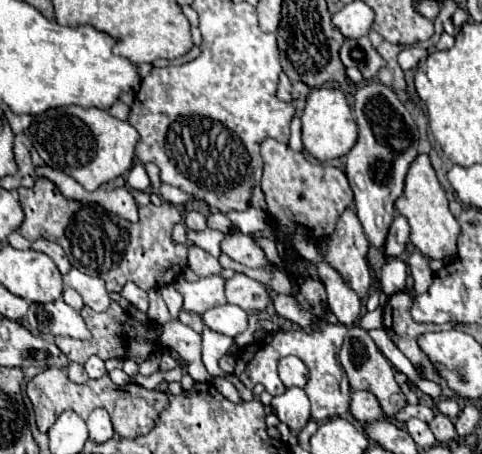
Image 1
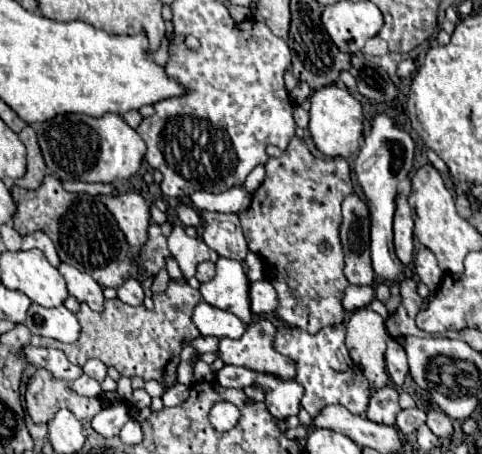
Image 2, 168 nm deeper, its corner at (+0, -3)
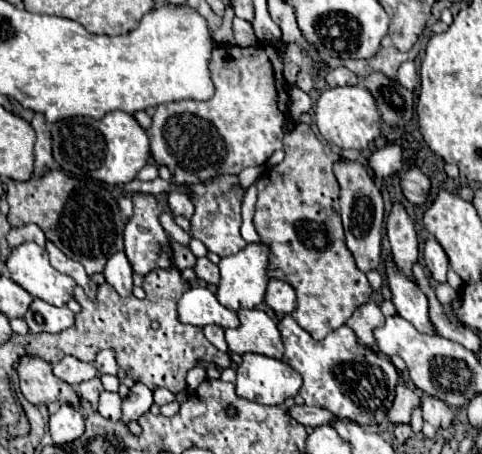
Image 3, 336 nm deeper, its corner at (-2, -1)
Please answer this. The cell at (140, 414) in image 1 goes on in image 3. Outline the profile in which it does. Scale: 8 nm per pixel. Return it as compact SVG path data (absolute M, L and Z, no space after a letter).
M41 357L21 359L17 373L21 383L21 393L33 405L41 405L41 403L47 405L51 401L69 403L75 407L79 405L77 393L71 389L71 385L67 385L65 381L53 375L51 365L45 359Z

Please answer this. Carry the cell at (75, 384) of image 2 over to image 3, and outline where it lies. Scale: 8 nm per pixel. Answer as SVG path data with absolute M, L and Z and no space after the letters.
M99 379L83 381L83 383L79 385L79 395L81 395L81 399L89 401L91 405L97 405L97 401L99 401L99 395L101 395L101 393L103 393L103 385L101 385L101 381L99 381Z

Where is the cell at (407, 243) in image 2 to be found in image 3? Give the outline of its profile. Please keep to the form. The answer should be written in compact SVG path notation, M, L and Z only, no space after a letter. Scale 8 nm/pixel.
M393 205L391 215L387 219L387 237L389 237L389 245L391 245L391 253L393 253L393 261L395 267L413 283L417 283L417 279L411 273L411 267L417 261L417 233L415 227L407 215L407 211L403 209L403 205Z

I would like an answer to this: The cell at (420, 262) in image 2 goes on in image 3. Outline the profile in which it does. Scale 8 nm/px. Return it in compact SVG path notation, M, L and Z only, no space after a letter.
M433 237L427 239L425 249L423 249L423 257L425 257L427 269L431 271L431 277L433 277L437 283L447 283L449 259L447 259L447 253L443 251L443 247L441 247Z

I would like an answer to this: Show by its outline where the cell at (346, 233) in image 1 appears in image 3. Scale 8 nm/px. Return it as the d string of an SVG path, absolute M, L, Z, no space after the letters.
M341 159L335 163L333 173L337 177L337 183L341 187L339 191L339 203L341 203L341 219L345 227L345 239L347 247L353 253L357 267L367 273L371 269L377 269L381 263L381 237L383 237L383 197L379 187L375 185L373 177L369 175L369 169L359 161Z

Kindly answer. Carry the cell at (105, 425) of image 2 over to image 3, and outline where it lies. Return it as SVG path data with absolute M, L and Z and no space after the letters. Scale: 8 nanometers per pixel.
M135 383L131 387L129 397L123 401L123 423L129 423L131 419L139 419L149 411L153 405L153 391L145 387L143 383Z

